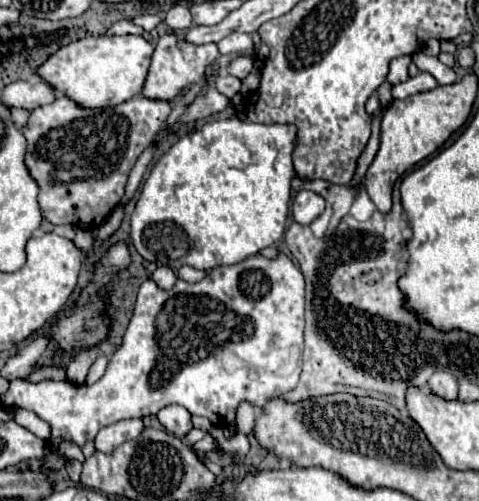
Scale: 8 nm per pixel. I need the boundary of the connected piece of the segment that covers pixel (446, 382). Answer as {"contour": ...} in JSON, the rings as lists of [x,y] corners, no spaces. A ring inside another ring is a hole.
{"contour":[[[435,371],[435,375],[431,375],[429,383],[427,383],[427,389],[431,393],[435,393],[437,397],[443,397],[443,399],[457,399],[457,381],[445,373],[445,371]]]}

